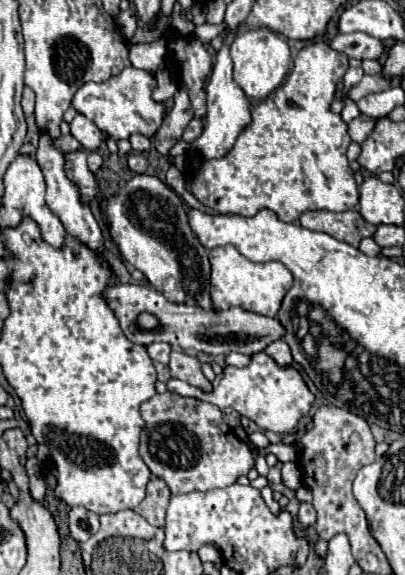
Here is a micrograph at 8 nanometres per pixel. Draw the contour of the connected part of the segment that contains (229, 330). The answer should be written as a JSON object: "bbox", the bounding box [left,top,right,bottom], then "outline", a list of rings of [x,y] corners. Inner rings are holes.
{"bbox":[104,284,284,354],"outline":[[[108,284],[104,290],[104,300],[114,310],[126,338],[130,342],[148,346],[152,342],[168,342],[172,348],[180,348],[186,352],[206,352],[206,354],[228,354],[228,352],[242,352],[242,354],[258,354],[270,342],[276,342],[284,336],[284,328],[276,318],[256,316],[244,308],[230,308],[224,312],[204,312],[196,306],[174,304],[168,302],[158,290],[152,286],[140,284]],[[150,314],[156,318],[154,328],[144,328],[140,324],[140,316]]]}

